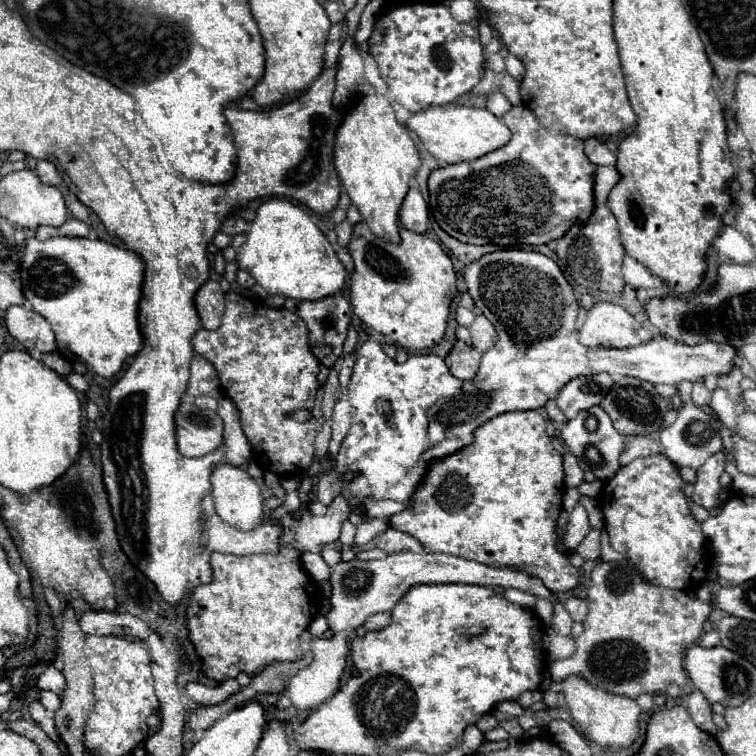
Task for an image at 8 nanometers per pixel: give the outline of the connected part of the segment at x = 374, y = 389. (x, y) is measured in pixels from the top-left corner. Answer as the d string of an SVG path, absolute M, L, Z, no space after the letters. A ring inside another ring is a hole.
M503 249L503 251L495 251L495 253L487 253L483 255L481 259L477 259L475 263L471 263L465 271L465 283L467 283L467 289L475 301L475 307L493 323L495 331L497 331L497 343L483 353L481 357L481 365L479 365L479 371L477 375L473 377L473 381L459 381L455 379L445 361L433 353L413 353L409 355L409 359L405 363L397 363L393 361L381 347L381 343L377 341L365 341L359 345L357 349L357 361L355 361L355 367L353 367L353 375L351 375L351 381L349 381L349 387L347 387L347 395L349 395L349 403L353 407L353 423L351 423L351 429L347 433L347 437L343 439L343 445L341 445L341 451L337 453L337 465L333 469L333 473L339 477L337 479L337 493L343 493L347 497L357 497L361 499L361 503L367 503L367 501L379 501L379 499L395 499L395 501L407 501L417 483L421 481L423 473L425 473L425 465L431 461L431 459L437 459L437 457L443 457L443 455L449 455L449 453L455 453L457 449L473 443L473 433L479 425L483 425L487 419L495 417L495 415L501 415L505 411L515 411L515 409L539 409L543 407L547 401L555 399L557 393L561 391L561 387L571 381L573 377L579 377L579 375L597 375L601 371L605 373L619 373L619 375L629 375L629 377L635 377L635 379L643 379L643 381L649 381L653 385L657 383L671 383L671 385L677 385L681 381L703 381L707 375L725 375L727 371L731 371L733 367L733 357L735 357L735 349L731 345L723 345L723 343L715 343L715 341L707 341L707 343L699 343L699 345L685 345L685 343L677 343L673 341L671 337L653 337L651 341L643 343L643 345L637 345L637 347L629 347L629 349L605 349L605 347L599 347L599 349L589 349L589 347L583 347L577 339L577 329L575 329L575 319L577 319L577 313L581 309L575 293L573 293L573 287L567 283L563 271L559 269L559 265L549 259L547 255L543 253L537 253L537 251L527 251L527 249ZM345 473L355 473L355 477L351 481L347 479L341 479Z

